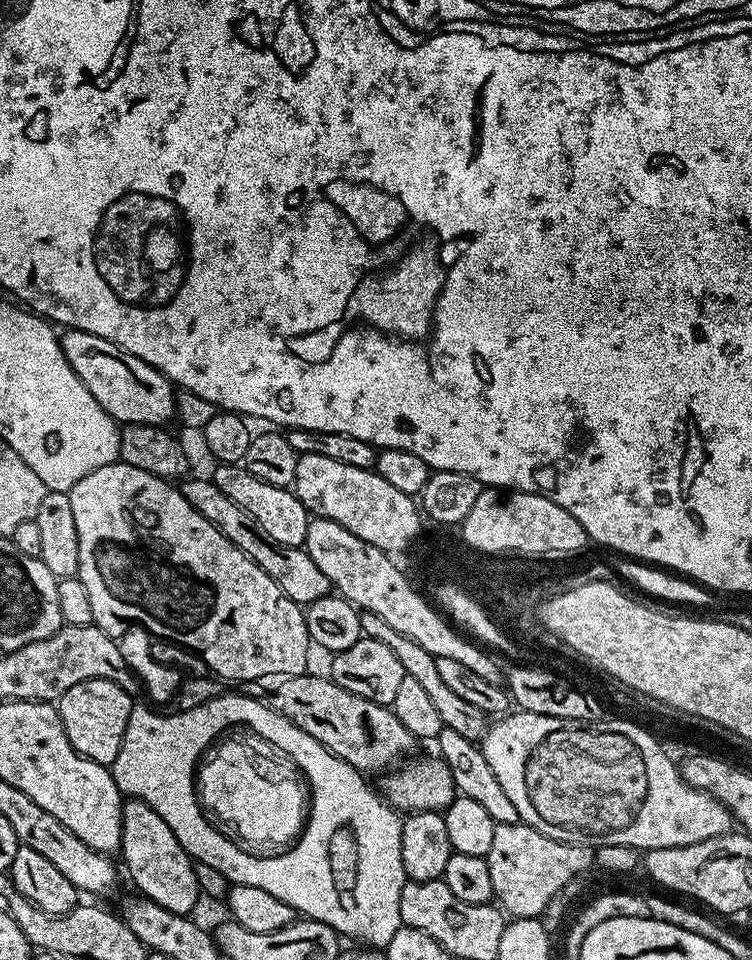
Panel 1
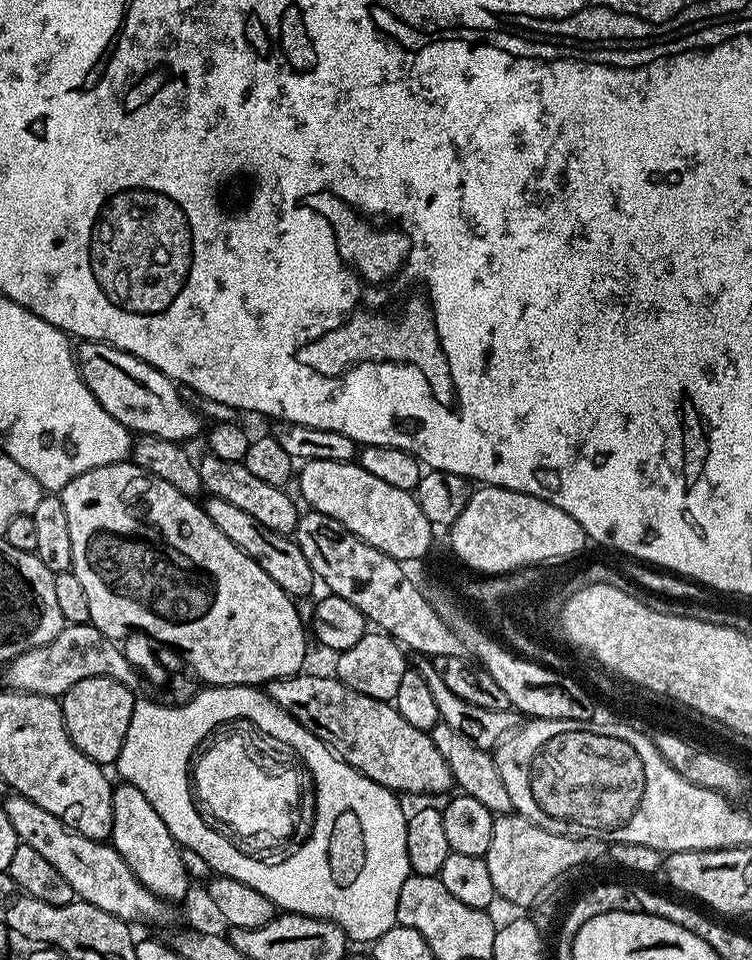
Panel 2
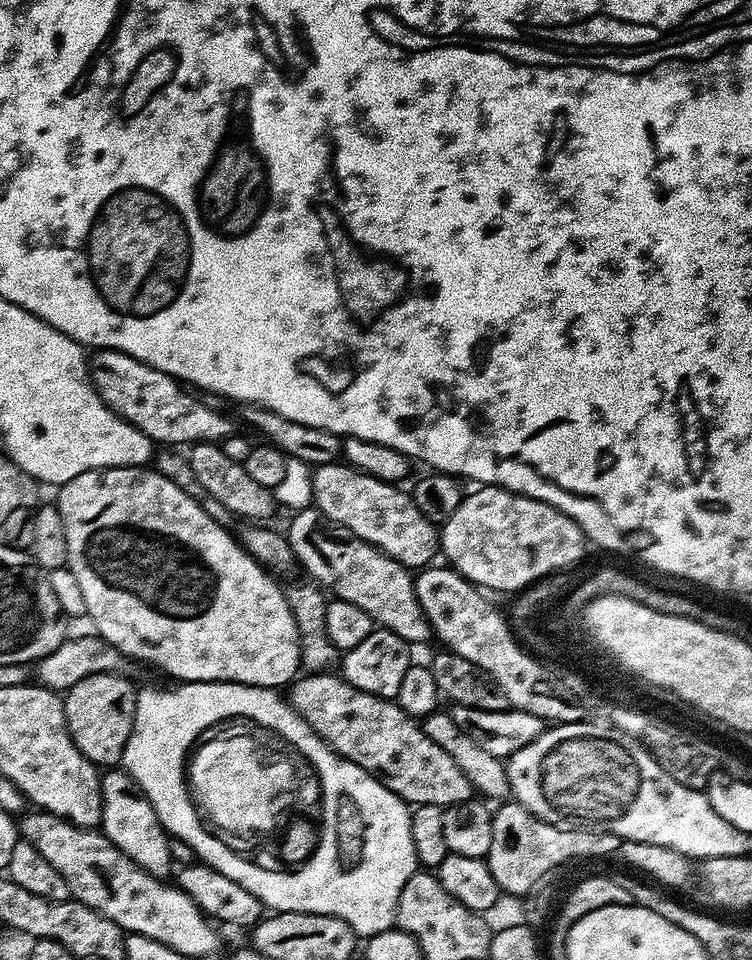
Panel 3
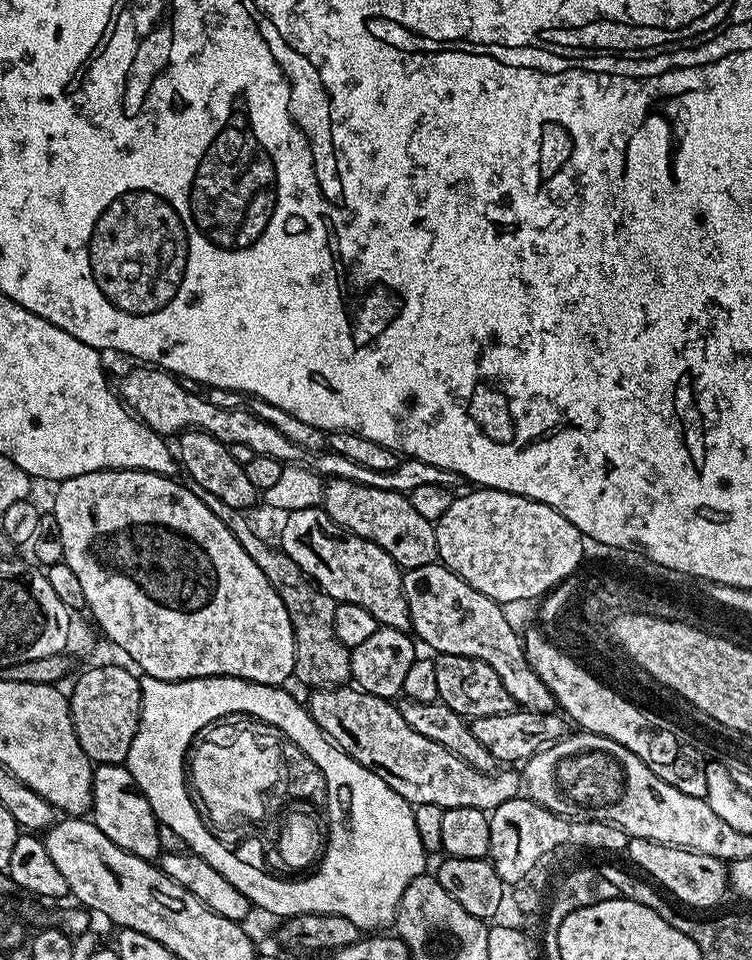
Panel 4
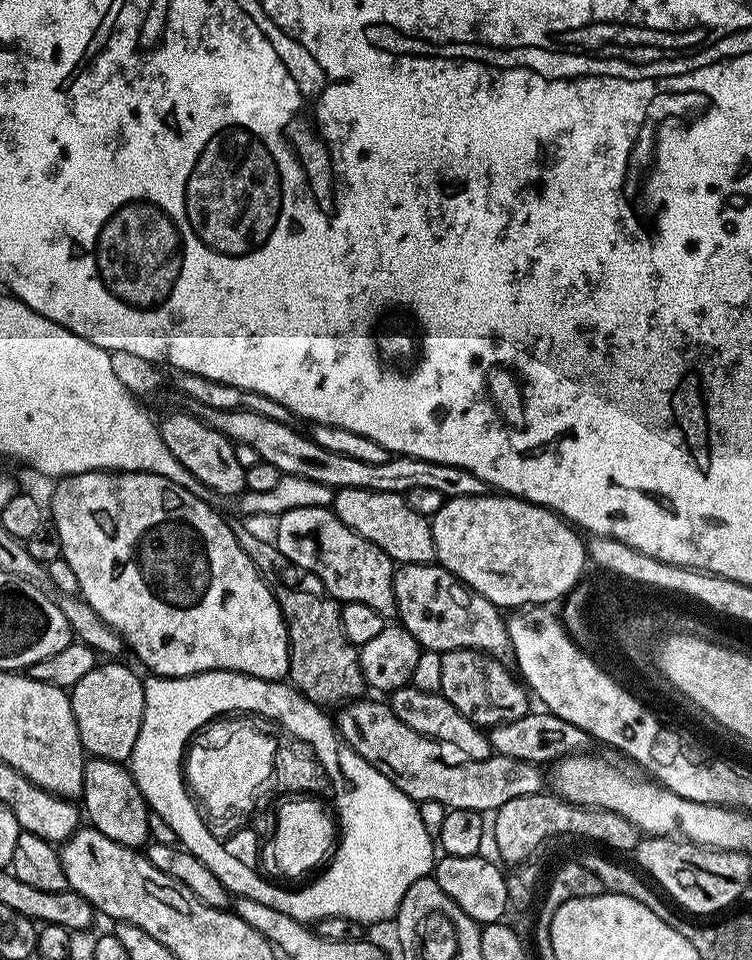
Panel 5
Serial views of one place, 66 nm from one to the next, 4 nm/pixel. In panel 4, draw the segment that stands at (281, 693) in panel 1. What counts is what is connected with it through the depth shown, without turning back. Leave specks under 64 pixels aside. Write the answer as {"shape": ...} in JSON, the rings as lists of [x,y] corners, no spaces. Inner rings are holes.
{"shape":[[[325,686],[319,690],[313,691],[311,693],[312,701],[307,701],[306,707],[309,712],[311,712],[314,719],[316,719],[317,724],[320,725],[324,730],[325,736],[332,741],[336,747],[340,748],[347,756],[353,756],[356,761],[358,761],[362,766],[366,766],[374,774],[378,774],[378,778],[382,778],[382,782],[386,782],[403,800],[408,801],[409,804],[415,806],[417,804],[433,804],[438,806],[440,809],[445,808],[482,808],[485,810],[491,810],[499,806],[502,802],[507,800],[517,799],[518,792],[516,792],[516,780],[518,784],[518,776],[512,773],[512,770],[504,770],[508,772],[500,772],[497,776],[492,776],[491,771],[487,772],[477,772],[475,768],[471,768],[461,756],[456,756],[450,750],[446,750],[438,742],[434,742],[430,738],[426,738],[422,734],[418,734],[418,730],[414,730],[406,722],[403,711],[399,707],[395,708],[393,701],[391,699],[385,698],[383,696],[375,696],[369,692],[362,692],[357,690],[352,686]]]}

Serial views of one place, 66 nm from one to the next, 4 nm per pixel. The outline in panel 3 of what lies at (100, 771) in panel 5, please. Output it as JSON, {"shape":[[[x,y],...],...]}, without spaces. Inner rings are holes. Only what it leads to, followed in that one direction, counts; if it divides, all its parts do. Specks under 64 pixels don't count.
{"shape":[[[124,770],[105,771],[100,778],[100,793],[104,805],[99,827],[107,840],[118,846],[118,850],[122,850],[126,858],[130,858],[151,876],[167,877],[167,872],[171,873],[174,868],[168,845],[170,836],[160,824],[154,806],[144,797],[136,780]]]}

